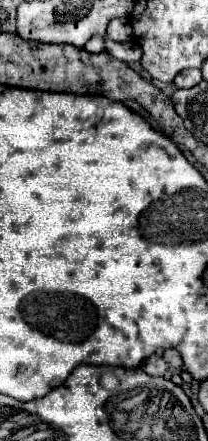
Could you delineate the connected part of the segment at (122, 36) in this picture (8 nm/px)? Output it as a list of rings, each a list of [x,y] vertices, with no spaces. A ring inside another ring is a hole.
[[[113,18],[113,22],[109,22],[109,26],[107,26],[107,38],[115,40],[115,42],[133,40],[133,30],[129,26],[129,20],[127,18]]]

